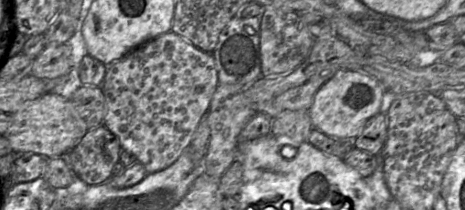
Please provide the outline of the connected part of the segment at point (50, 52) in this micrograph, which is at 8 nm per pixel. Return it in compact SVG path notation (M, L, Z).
M50 44L35 58L31 75L40 79L56 79L67 75L72 69L69 44Z

